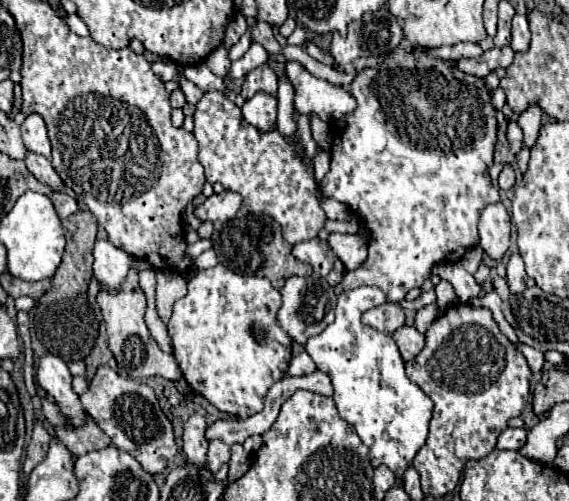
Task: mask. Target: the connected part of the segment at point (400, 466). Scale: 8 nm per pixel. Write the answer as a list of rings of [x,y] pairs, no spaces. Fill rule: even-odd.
[[[375,285],[343,291],[337,297],[335,321],[323,333],[311,337],[305,349],[317,369],[331,377],[339,415],[355,427],[355,433],[369,447],[373,467],[385,465],[397,479],[403,479],[405,469],[427,441],[433,401],[405,375],[405,363],[393,337],[361,323],[365,311],[385,301],[385,293]]]

